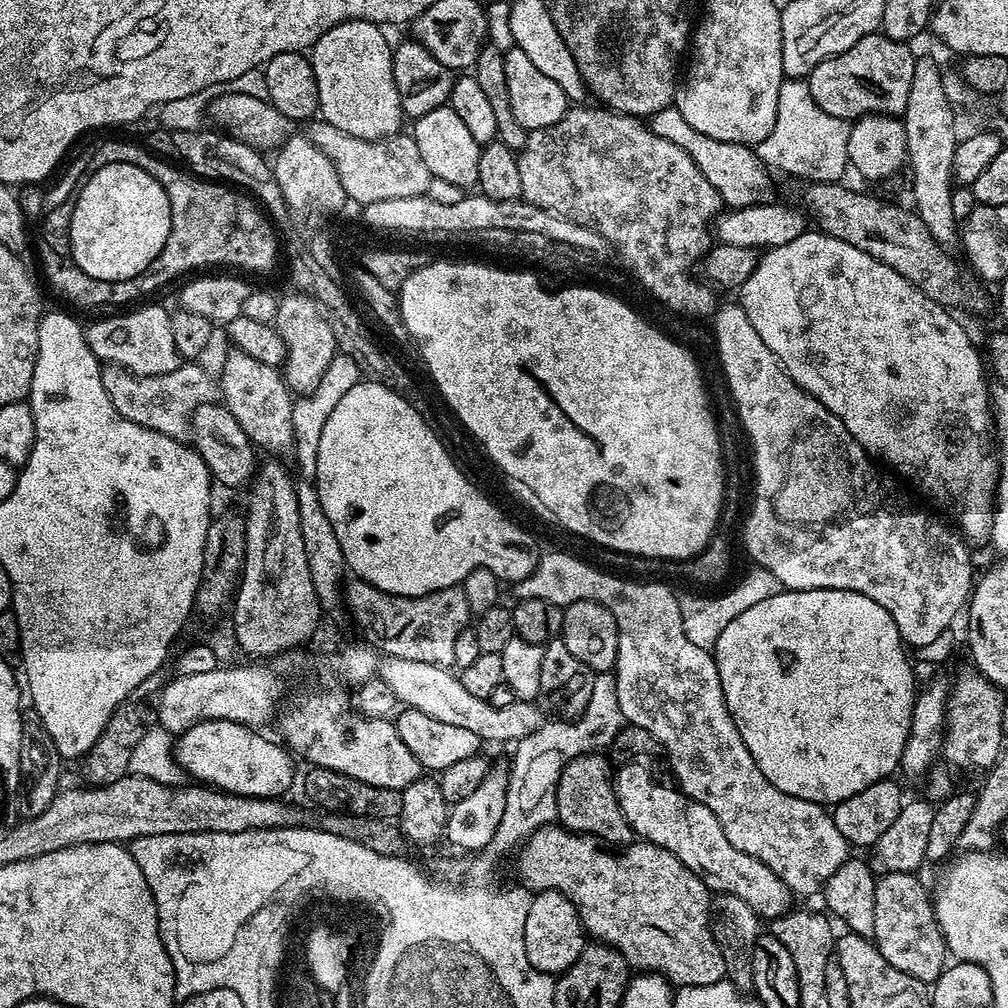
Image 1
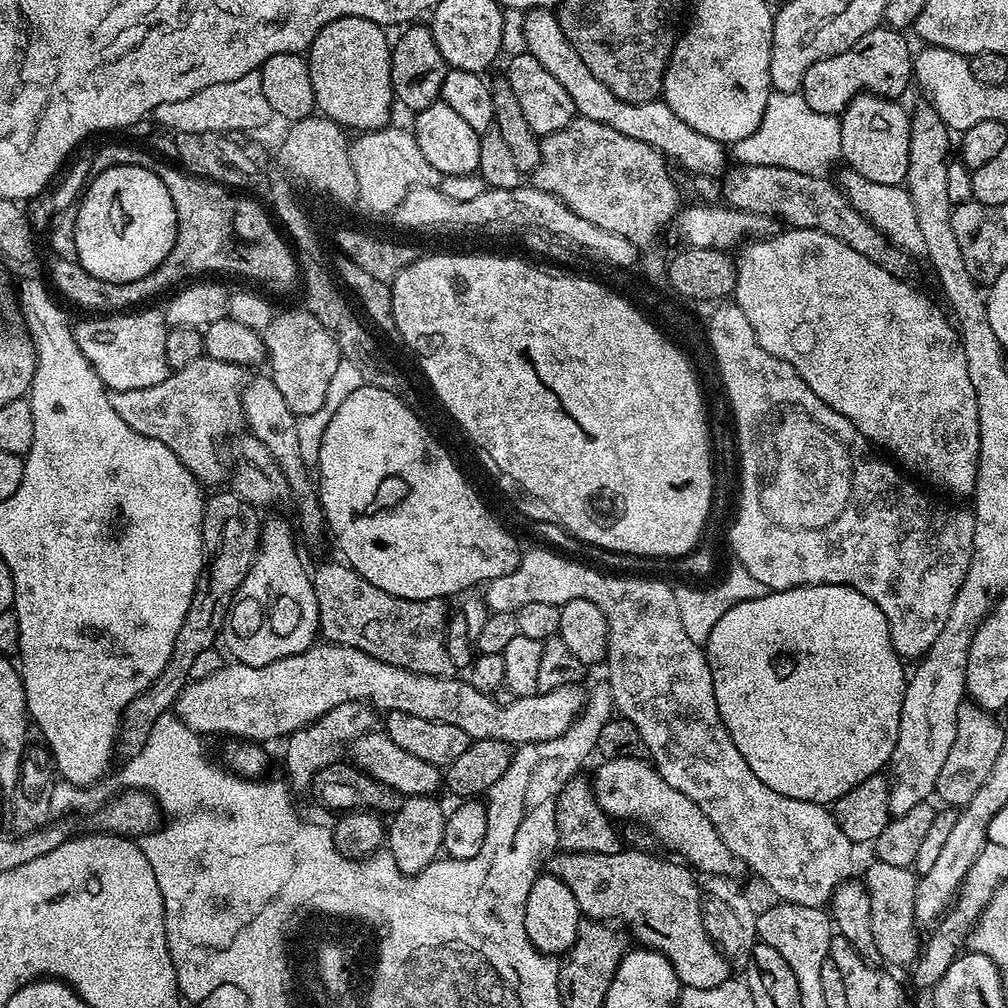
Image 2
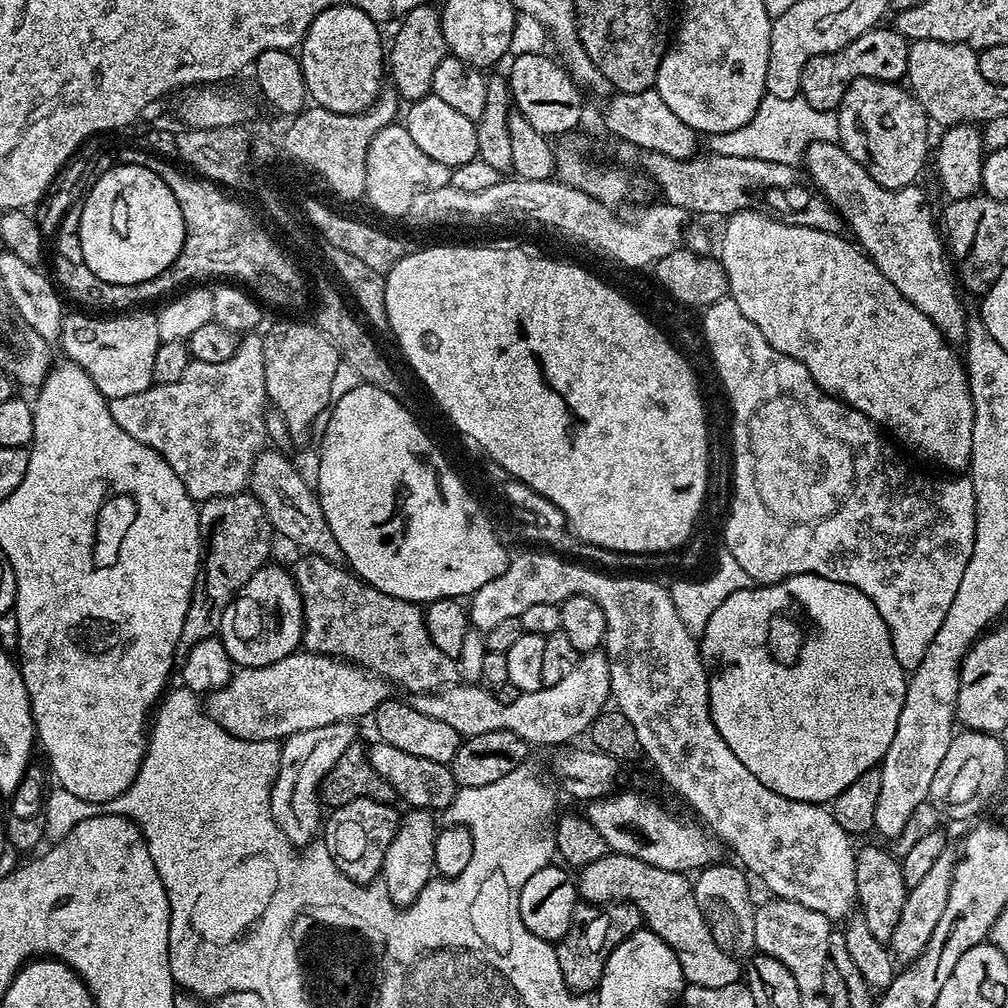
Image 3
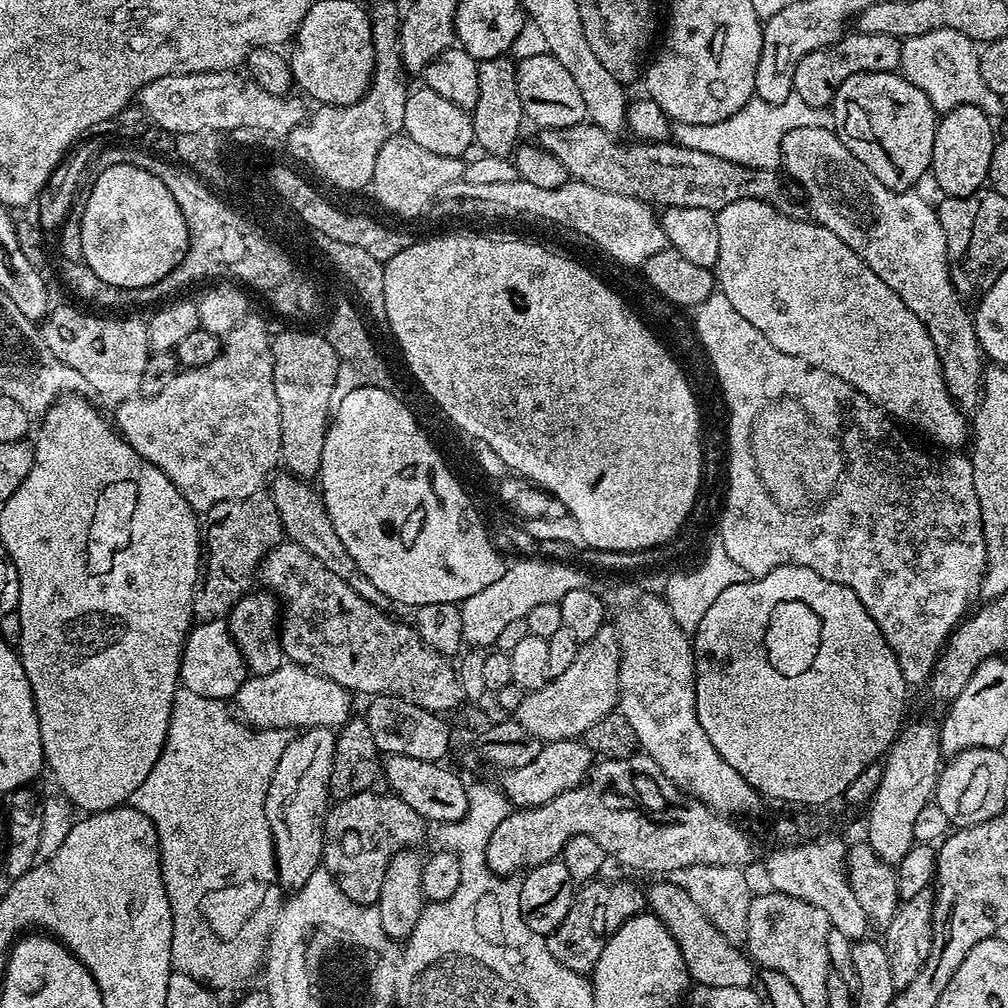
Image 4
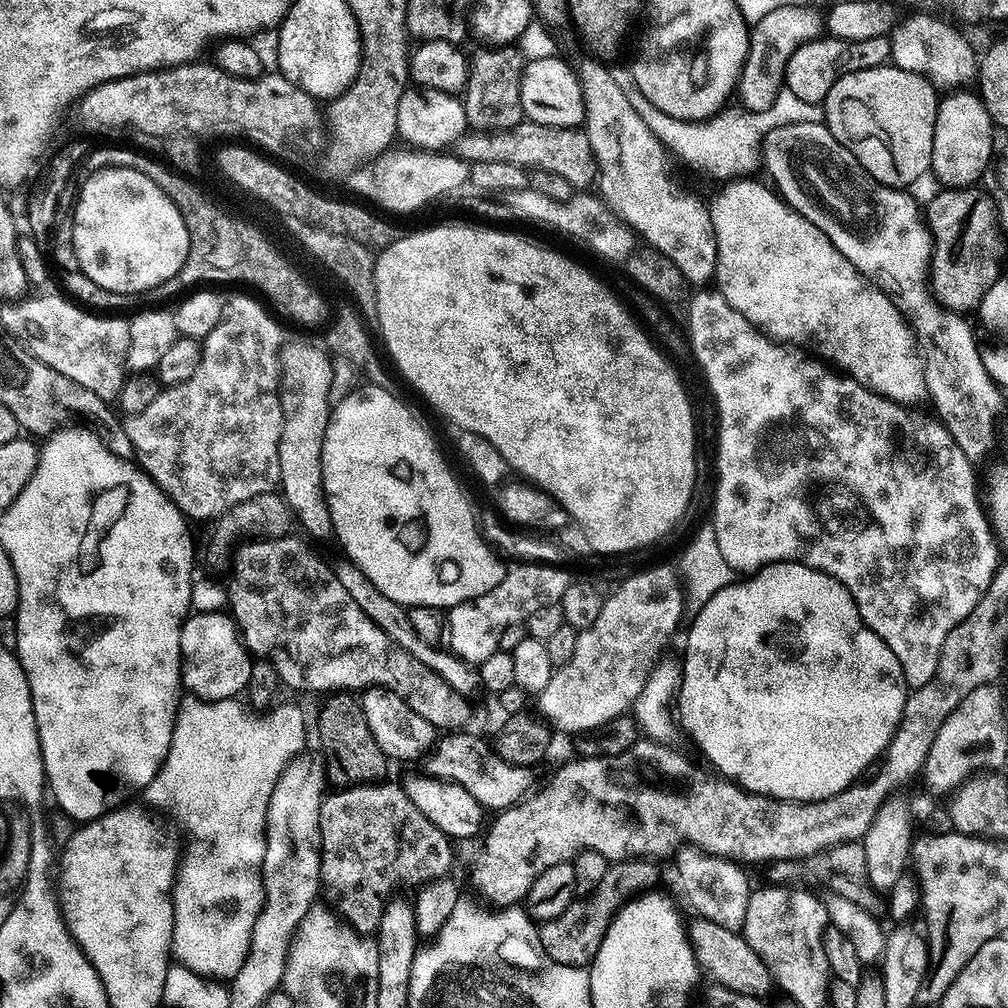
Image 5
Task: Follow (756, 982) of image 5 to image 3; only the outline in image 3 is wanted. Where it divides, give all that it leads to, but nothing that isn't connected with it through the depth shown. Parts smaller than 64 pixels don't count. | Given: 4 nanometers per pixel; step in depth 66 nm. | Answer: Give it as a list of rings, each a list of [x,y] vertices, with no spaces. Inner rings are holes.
[[[609,854],[590,862],[578,872],[578,896],[589,904],[627,902],[639,910],[643,923],[678,958],[682,974],[688,984],[698,986],[730,986],[742,976],[737,957],[728,956],[710,934],[702,910],[694,898],[693,881],[685,873],[658,870],[638,858]]]

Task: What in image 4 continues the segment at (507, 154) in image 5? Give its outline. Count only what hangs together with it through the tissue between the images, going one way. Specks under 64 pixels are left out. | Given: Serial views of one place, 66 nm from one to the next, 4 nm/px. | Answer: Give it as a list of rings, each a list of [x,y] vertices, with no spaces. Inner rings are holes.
[[[591,122],[565,128],[542,128],[538,135],[539,146],[566,168],[571,179],[603,192],[635,196],[649,206],[660,204],[661,209],[693,208],[717,213],[739,200],[765,200],[788,214],[796,204],[794,197],[784,196],[785,177],[779,171],[738,166],[675,142],[619,144],[613,133]]]

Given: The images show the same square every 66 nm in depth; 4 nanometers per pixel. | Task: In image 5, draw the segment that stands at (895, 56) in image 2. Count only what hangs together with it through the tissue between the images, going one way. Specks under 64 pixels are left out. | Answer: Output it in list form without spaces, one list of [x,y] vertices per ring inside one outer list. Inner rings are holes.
[[[825,35],[818,40],[811,40],[790,56],[784,71],[784,88],[794,98],[802,102],[823,105],[826,94],[830,94],[830,86],[842,78],[842,74],[850,74],[854,70],[866,70],[879,64],[889,63],[892,54],[892,41],[888,36],[866,38],[862,42],[850,42],[837,36]]]

